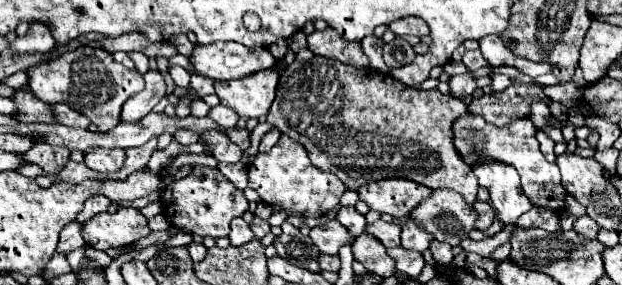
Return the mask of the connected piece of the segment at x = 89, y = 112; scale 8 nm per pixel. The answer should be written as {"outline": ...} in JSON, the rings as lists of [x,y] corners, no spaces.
{"outline":[[[78,47],[60,59],[40,63],[28,71],[30,89],[44,103],[66,103],[70,109],[86,115],[98,131],[110,131],[120,123],[120,109],[128,97],[142,91],[144,77],[112,59],[104,49]]]}

